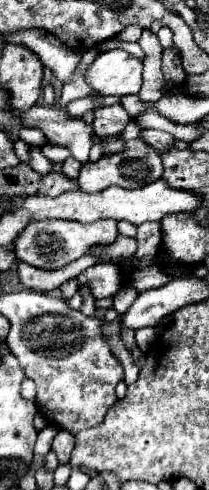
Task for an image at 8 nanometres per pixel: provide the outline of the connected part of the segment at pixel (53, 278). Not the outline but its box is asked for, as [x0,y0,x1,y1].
[17,256,95,292]

